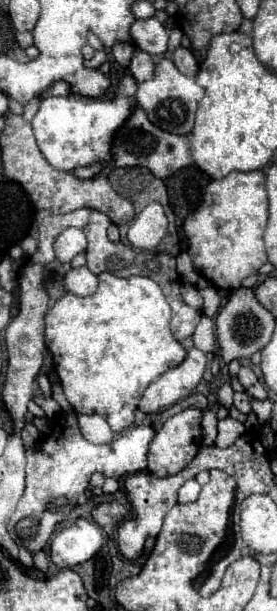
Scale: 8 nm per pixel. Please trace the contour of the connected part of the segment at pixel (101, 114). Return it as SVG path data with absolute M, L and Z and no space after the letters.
M119 82L113 98L83 98L83 96L49 96L41 102L33 118L33 132L37 146L45 160L61 172L73 172L79 166L91 166L101 162L103 166L113 162L111 146L115 132L129 120L131 112L137 106L135 92L137 82Z

